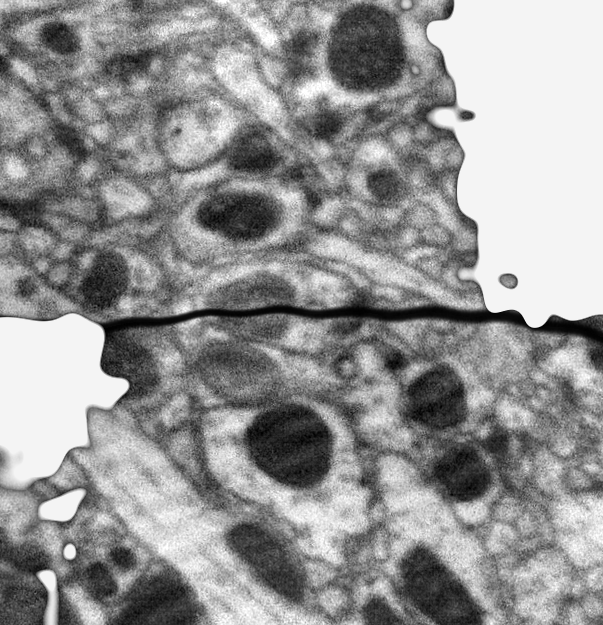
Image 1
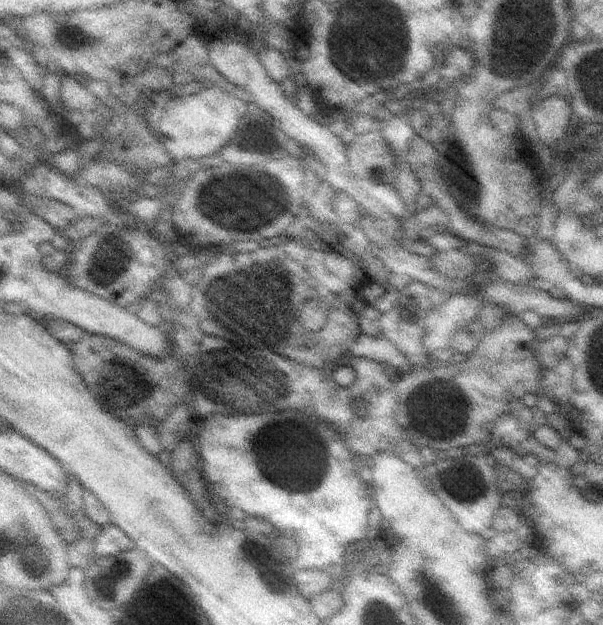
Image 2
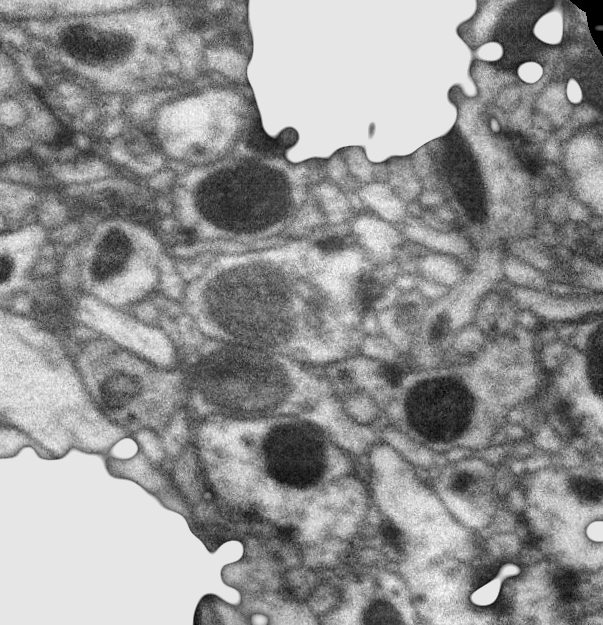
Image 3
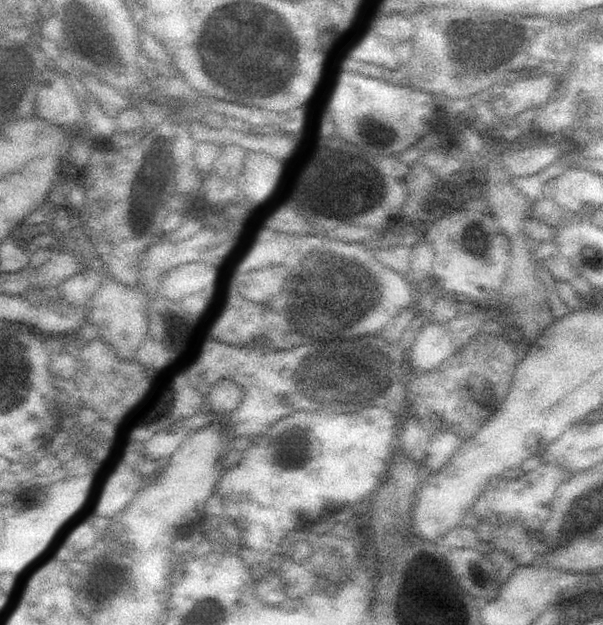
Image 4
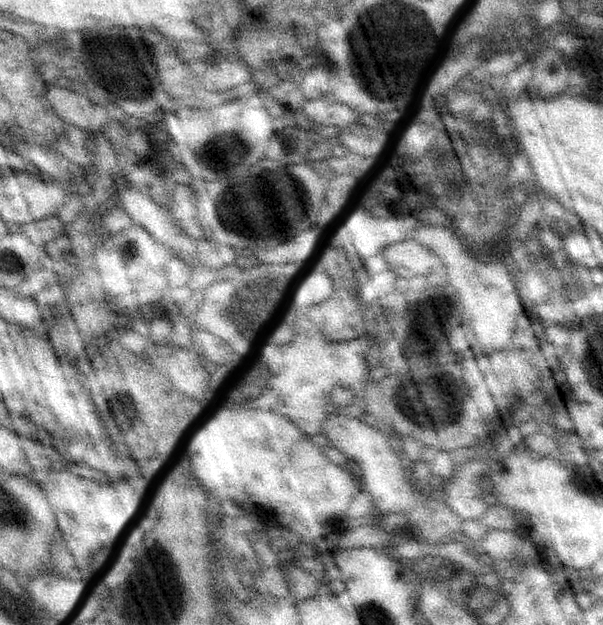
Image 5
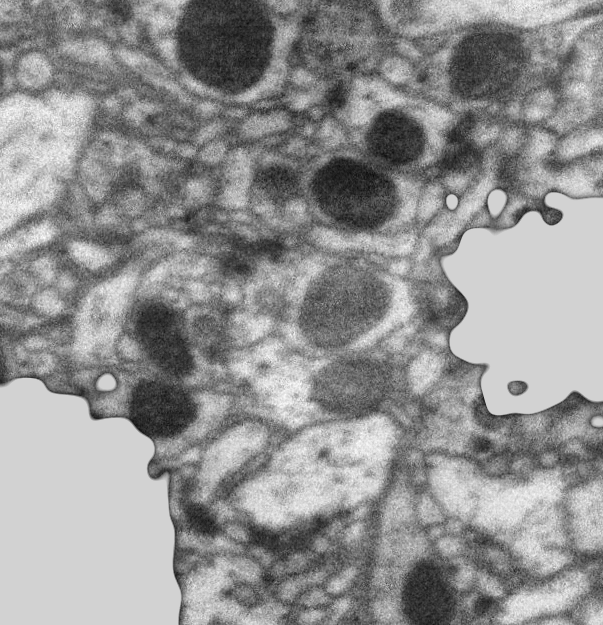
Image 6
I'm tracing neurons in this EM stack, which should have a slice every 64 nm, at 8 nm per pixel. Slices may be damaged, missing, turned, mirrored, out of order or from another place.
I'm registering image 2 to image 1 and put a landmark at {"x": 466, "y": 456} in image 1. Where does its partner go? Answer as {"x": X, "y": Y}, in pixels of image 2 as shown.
{"x": 466, "y": 465}

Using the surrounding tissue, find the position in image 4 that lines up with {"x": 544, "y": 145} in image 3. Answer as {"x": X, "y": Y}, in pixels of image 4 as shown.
{"x": 68, "y": 150}

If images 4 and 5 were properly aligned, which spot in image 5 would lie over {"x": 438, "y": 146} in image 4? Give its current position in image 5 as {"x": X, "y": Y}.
{"x": 162, "y": 163}

